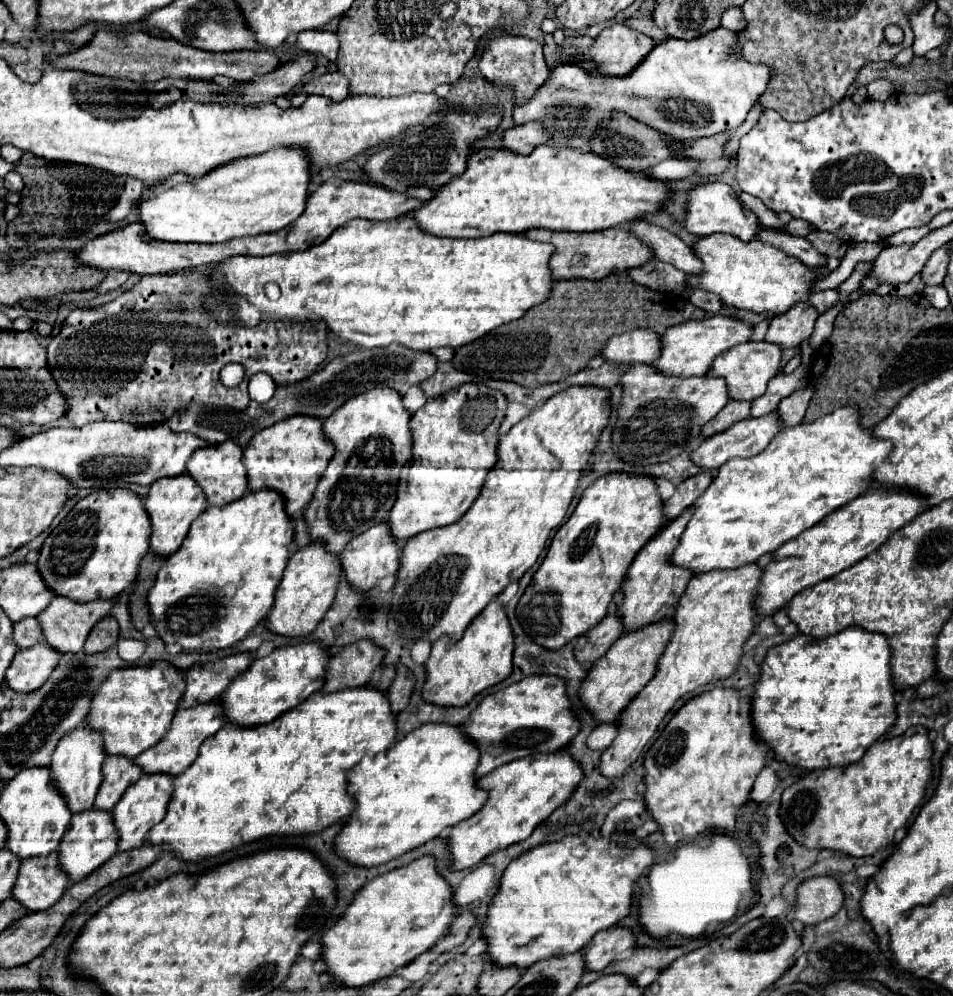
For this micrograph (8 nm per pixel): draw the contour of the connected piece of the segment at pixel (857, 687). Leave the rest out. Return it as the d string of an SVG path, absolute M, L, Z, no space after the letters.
M846 627L824 639L796 635L794 639L776 645L762 663L762 677L758 679L752 697L752 719L758 737L774 749L778 759L804 769L824 769L860 761L864 751L868 751L898 717L890 659L892 647L888 645L888 637L864 631L862 627Z

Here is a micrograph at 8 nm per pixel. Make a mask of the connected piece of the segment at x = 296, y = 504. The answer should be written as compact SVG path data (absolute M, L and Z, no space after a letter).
M292 415L264 431L258 431L244 449L244 465L248 469L250 489L260 491L268 487L280 491L286 497L286 511L290 515L302 511L312 501L316 485L336 449L326 441L322 423L322 419L310 415Z

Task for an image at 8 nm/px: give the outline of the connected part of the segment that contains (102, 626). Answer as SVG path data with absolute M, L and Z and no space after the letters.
M106 615L104 619L100 619L100 623L96 623L96 627L92 627L84 645L84 653L106 651L112 645L116 645L118 639L120 639L120 625L112 615Z

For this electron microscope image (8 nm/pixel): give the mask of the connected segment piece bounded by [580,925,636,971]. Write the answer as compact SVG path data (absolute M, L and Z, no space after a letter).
M614 925L594 935L594 939L580 953L584 955L588 969L602 971L608 963L612 963L622 951L626 951L632 945L636 945L634 931L628 927Z

